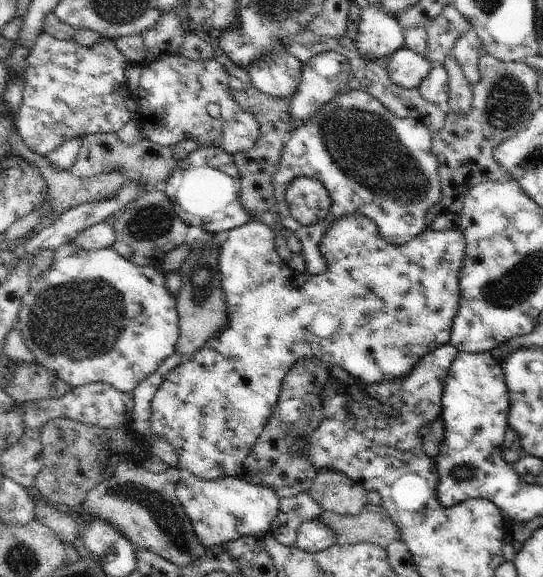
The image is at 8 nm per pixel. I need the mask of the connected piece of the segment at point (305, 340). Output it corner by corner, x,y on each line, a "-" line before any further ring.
351,213
351,215
343,215
339,219
335,219
331,223
331,227
325,231
321,243
321,255
327,260
327,271
321,274
309,275
300,273
289,267
289,264
283,261
275,247
275,234
271,227
263,224
261,221
249,221
243,227
236,227
229,231
225,236
222,244
221,253
219,255
219,271
221,271
221,289
225,293
225,301
227,301
227,319
220,327
220,330
203,347
187,360
174,367
163,379
163,383
155,392
151,400
151,417
150,417
150,433
161,436
177,454
178,462
175,468
187,469
193,473
195,477
205,481
215,481
221,477
237,477
241,473
241,468
247,455
251,453
257,439
261,435
263,428
269,423
269,418
273,415
273,410
278,404
278,397
286,378
291,371
291,367
299,361
299,359
321,359
323,363
331,365
339,365
343,367
347,373
350,373
354,379
363,381
365,385
373,383
387,383
387,381
395,381
395,379
403,379
411,373
411,367
415,367
415,363
421,357
435,351
437,347
441,347
446,343
450,343
451,326
453,319
457,317
459,311
459,303
461,303
461,289
459,289
459,273
463,267
463,259
465,259
465,251
467,251
467,243
465,243
465,235
459,229
451,229
451,231
429,231
425,230
421,235
411,239
405,245
397,246
387,243
373,219
361,215
361,213

